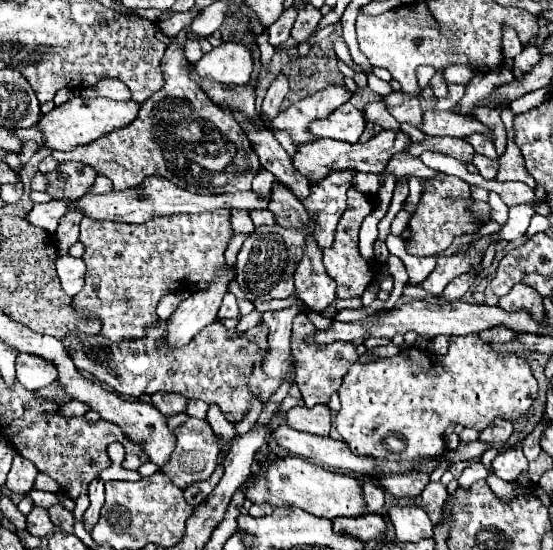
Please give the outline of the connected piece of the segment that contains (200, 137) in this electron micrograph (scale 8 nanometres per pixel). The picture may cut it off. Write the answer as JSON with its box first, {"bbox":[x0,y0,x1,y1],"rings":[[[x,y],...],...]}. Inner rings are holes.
{"bbox":[52,28,260,194],"rings":[[[186,28],[164,52],[162,72],[166,86],[140,106],[134,126],[114,130],[114,134],[106,134],[106,138],[98,138],[98,142],[76,146],[68,152],[54,150],[52,156],[56,160],[80,160],[90,164],[98,174],[106,174],[116,190],[134,188],[152,174],[168,178],[184,190],[206,190],[214,194],[250,190],[250,184],[236,184],[236,176],[248,172],[254,176],[260,170],[258,156],[248,146],[248,138],[238,130],[238,124],[186,78],[188,62],[182,54],[184,40]]]}

